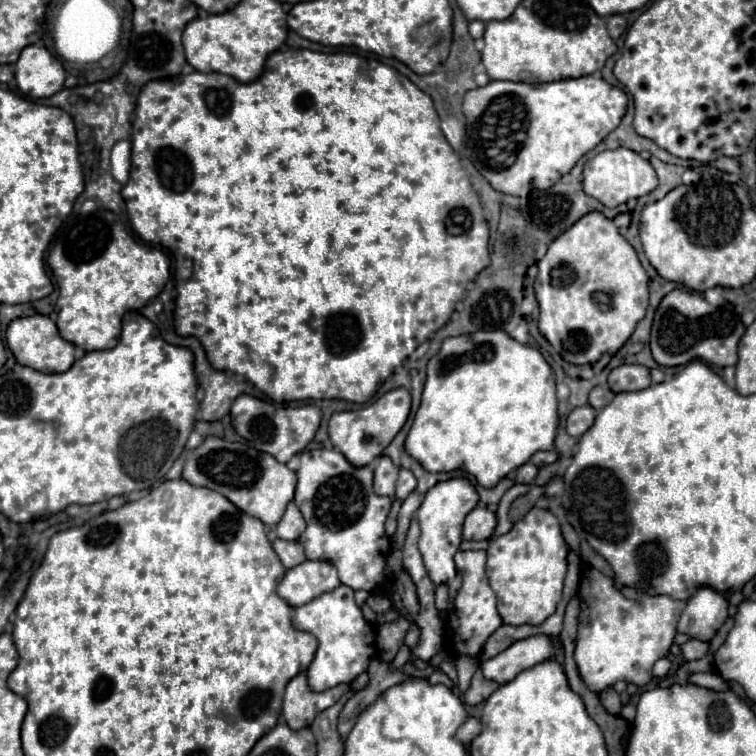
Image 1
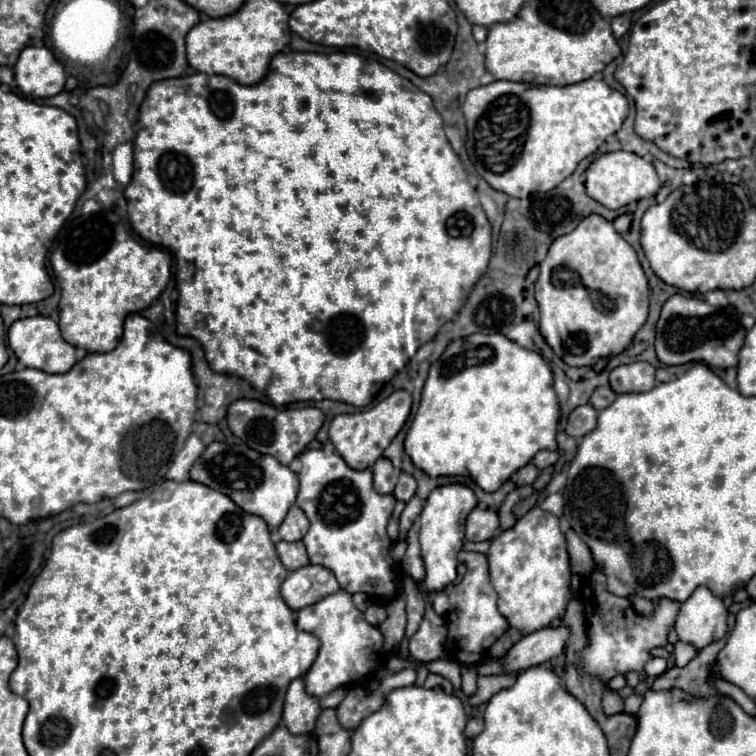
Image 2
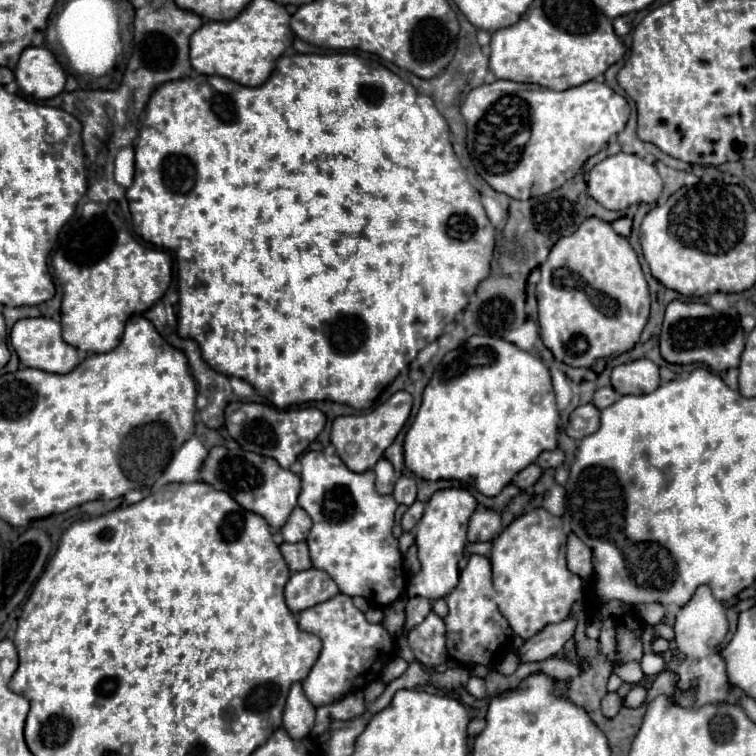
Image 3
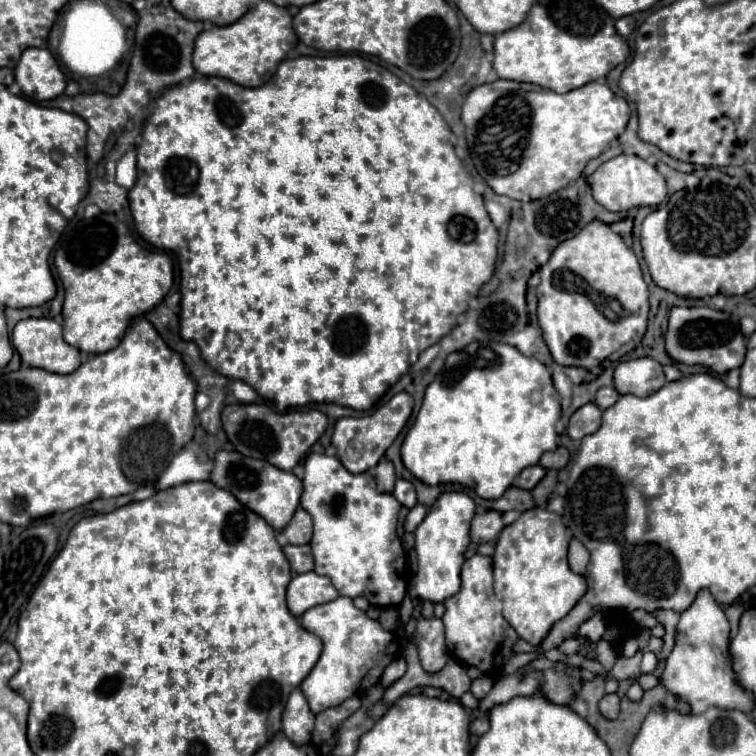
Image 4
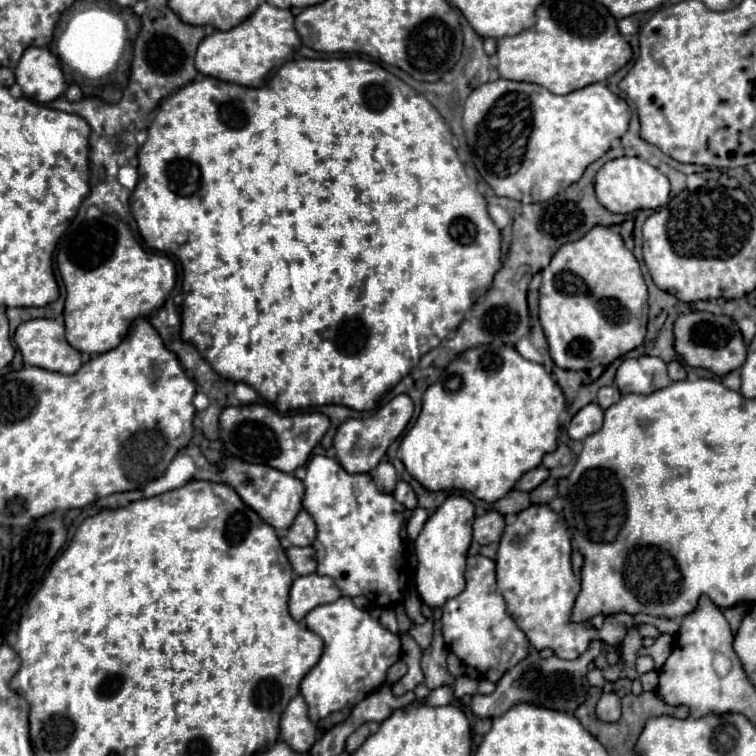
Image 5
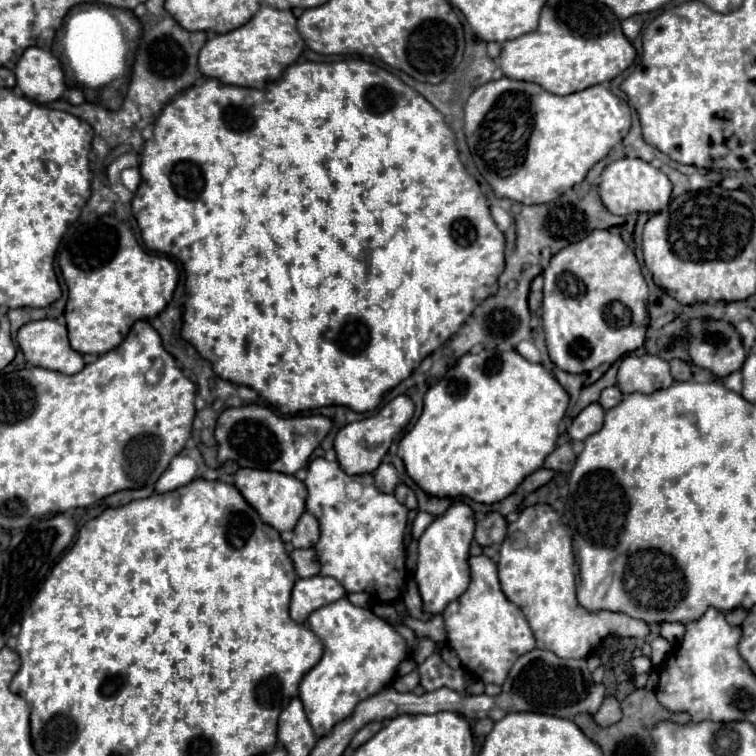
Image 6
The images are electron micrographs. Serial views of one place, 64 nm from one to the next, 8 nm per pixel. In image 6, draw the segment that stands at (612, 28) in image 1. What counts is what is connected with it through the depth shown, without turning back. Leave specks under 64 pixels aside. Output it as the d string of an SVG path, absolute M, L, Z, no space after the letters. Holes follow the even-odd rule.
M632 16L632 18L628 18L628 20L622 22L622 30L624 30L624 34L630 40L634 40L640 34L640 30L642 30L642 20L638 20L638 16Z

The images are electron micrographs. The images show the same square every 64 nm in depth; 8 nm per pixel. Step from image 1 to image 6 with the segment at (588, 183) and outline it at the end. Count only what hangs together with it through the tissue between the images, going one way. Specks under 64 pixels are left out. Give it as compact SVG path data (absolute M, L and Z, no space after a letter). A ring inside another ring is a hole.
M622 158L612 164L608 164L602 172L602 182L600 182L600 198L604 206L618 216L624 214L634 214L634 212L660 212L670 204L670 194L672 194L672 184L668 176L664 176L662 170L650 166L648 162L640 158Z

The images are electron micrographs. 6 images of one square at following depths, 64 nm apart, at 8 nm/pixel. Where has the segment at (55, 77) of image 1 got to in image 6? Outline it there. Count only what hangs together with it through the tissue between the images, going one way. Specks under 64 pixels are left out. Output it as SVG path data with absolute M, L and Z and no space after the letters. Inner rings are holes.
M28 48L14 72L23 96L38 104L54 102L64 94L64 72L58 58L46 48Z

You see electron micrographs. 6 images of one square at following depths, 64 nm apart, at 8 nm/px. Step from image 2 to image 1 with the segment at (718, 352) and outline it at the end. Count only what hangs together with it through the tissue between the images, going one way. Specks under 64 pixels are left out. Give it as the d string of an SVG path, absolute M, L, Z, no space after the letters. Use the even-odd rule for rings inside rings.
M672 290L658 306L650 348L660 366L682 366L692 360L704 360L712 366L734 366L738 360L738 342L744 336L744 324L732 306L712 306L694 292Z

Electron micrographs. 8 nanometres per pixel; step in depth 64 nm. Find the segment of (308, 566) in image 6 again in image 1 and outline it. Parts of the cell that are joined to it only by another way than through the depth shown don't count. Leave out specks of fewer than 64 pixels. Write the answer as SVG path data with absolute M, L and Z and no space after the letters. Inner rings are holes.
M276 540L274 542L274 552L278 554L278 558L280 558L280 562L284 564L286 570L290 570L290 568L294 568L294 566L298 566L298 564L302 564L306 560L304 548L302 548L302 544L298 540L294 540L294 542Z

